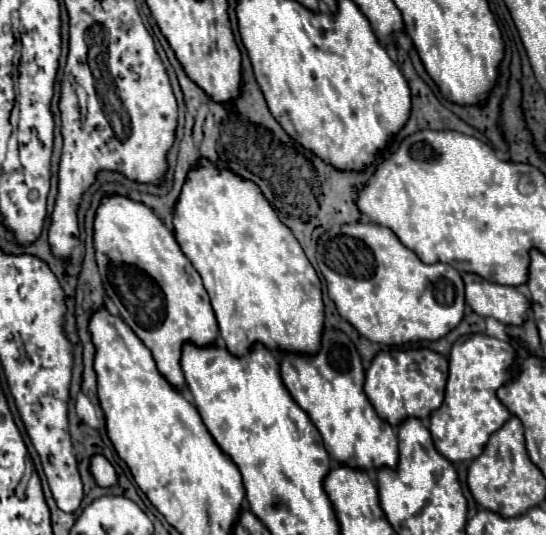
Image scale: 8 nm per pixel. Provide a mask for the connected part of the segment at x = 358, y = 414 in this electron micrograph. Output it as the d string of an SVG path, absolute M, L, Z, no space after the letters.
M326 329L318 355L280 353L284 385L294 401L308 413L324 439L332 461L352 469L374 473L380 467L396 467L396 429L382 421L364 393L364 367L354 343L336 329Z

